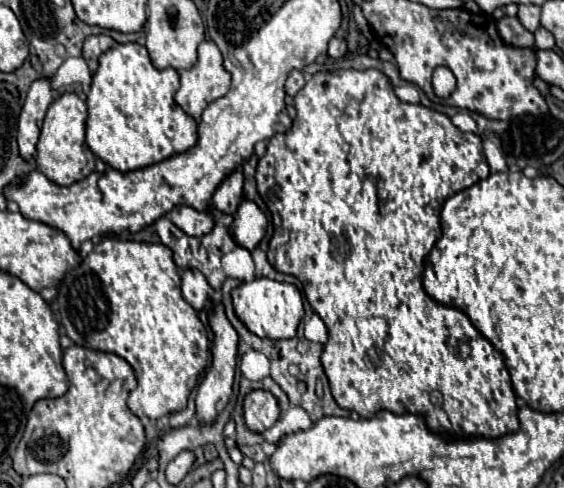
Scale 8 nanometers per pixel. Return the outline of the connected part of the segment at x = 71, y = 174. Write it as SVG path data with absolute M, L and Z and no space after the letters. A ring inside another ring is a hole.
M66 92L60 98L56 98L46 112L40 140L38 140L36 164L38 164L38 170L58 186L70 186L78 180L84 180L90 172L94 172L96 156L90 152L84 140L86 116L88 116L86 102L72 92Z

